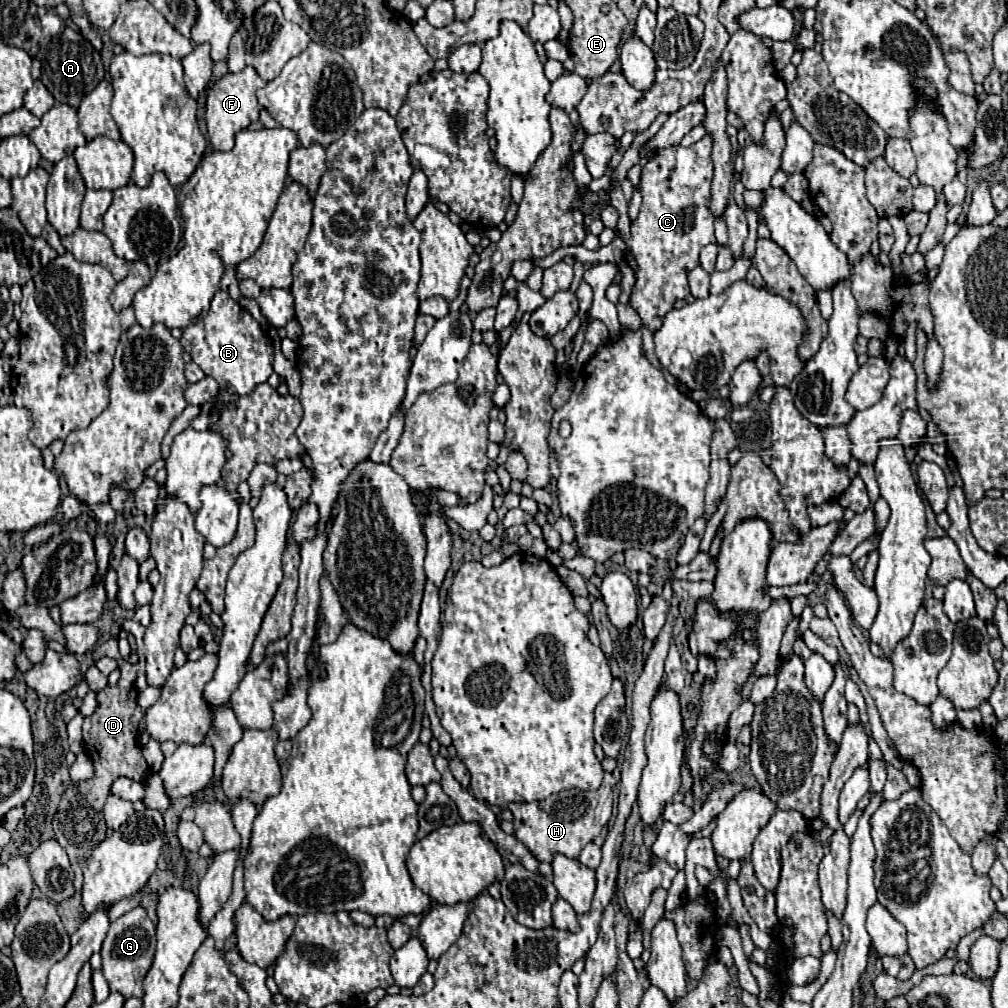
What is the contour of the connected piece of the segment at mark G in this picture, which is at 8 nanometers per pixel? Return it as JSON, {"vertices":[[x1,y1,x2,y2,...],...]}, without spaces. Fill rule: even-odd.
{"vertices":[[142,906,126,912,110,924,110,930,102,944,102,974,112,992,120,992,124,998,142,998,142,980,152,966,156,952,156,926,148,918]]}

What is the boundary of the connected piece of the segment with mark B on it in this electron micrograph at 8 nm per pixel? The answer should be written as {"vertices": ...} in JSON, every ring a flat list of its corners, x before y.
{"vertices":[[218,290,212,298,208,314,184,328,184,334,180,338,182,348,192,356,192,360,204,370,206,376,212,376,218,380,220,388,238,394,248,396,258,384,266,382,272,370,272,342,266,332,262,332,260,324,250,316,248,310,240,308,238,302,234,302,226,292]]}

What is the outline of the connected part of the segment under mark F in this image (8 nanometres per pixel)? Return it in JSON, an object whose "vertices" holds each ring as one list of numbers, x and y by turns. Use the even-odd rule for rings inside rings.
{"vertices":[[246,66,242,72,226,74,208,94,206,100,206,126,208,126,208,140,214,150,228,152,234,148,234,134,248,128,252,122,258,120,260,104,256,100,256,90,264,86,266,82,252,70,252,66]]}

